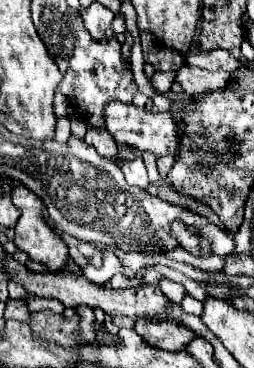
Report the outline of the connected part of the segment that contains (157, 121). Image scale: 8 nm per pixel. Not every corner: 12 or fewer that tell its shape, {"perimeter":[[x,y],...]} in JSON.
{"perimeter":[[112,100],[104,122],[116,142],[178,154],[170,112]]}

